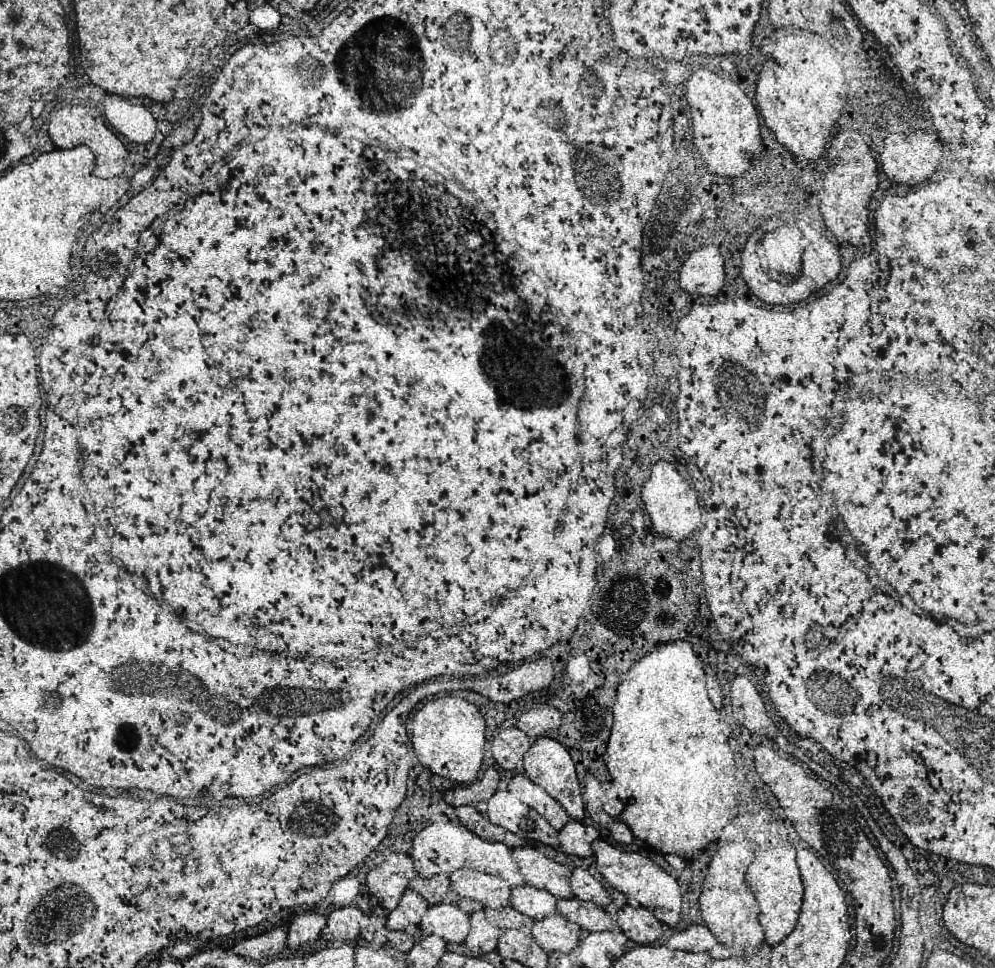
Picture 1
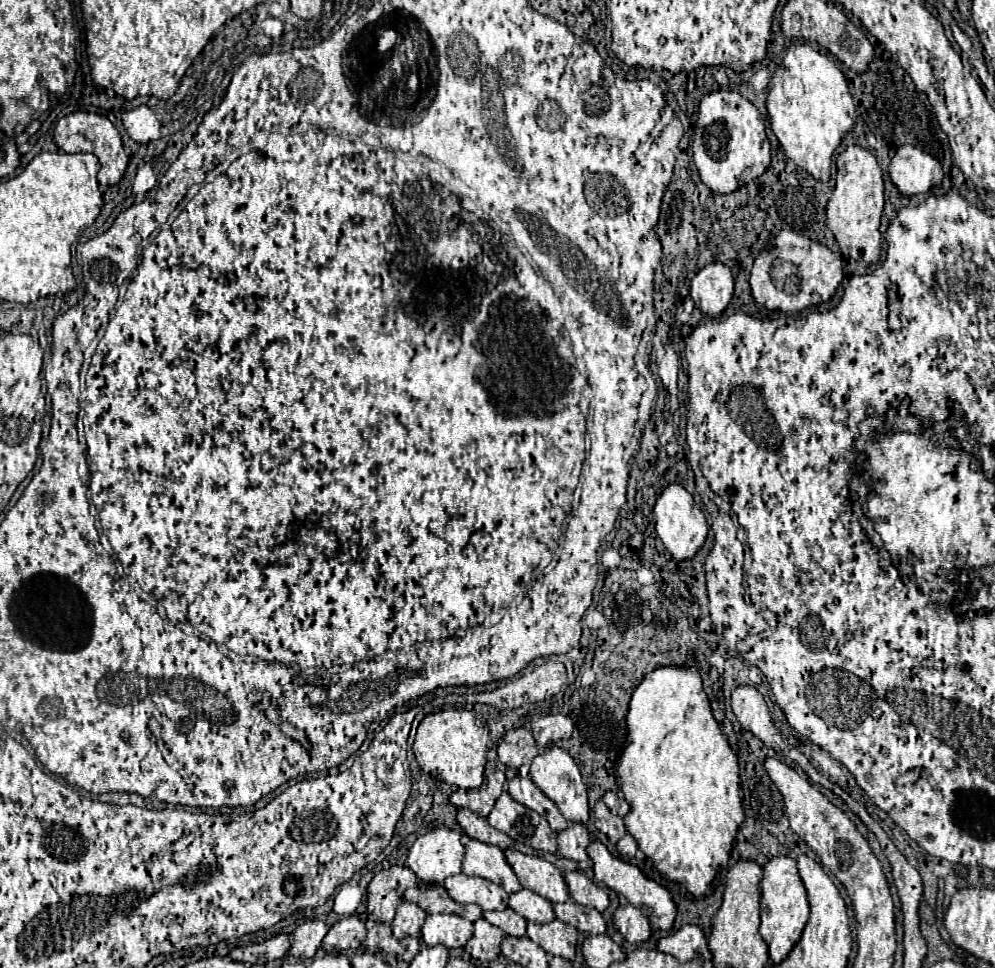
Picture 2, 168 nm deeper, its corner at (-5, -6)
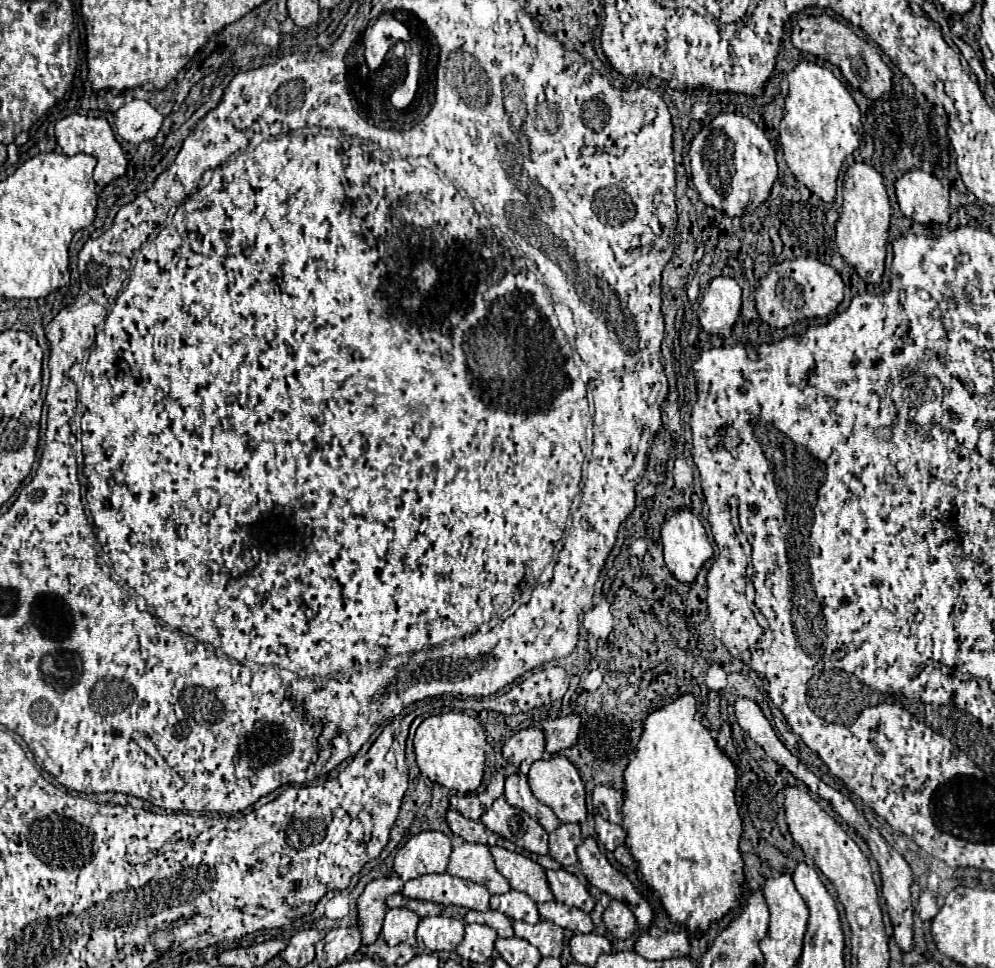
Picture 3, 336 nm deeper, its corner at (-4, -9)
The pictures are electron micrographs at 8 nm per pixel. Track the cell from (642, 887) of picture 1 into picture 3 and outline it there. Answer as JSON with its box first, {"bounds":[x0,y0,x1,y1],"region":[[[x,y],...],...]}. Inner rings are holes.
{"bounds":[576,838,654,928],"region":[[[586,838],[576,848],[576,852],[578,852],[578,860],[582,864],[582,872],[586,880],[598,890],[610,894],[614,900],[626,902],[632,908],[638,924],[642,928],[650,928],[654,922],[654,910],[650,902],[634,888],[634,884],[618,868],[614,868],[608,862],[608,858],[600,852],[596,840]]]}

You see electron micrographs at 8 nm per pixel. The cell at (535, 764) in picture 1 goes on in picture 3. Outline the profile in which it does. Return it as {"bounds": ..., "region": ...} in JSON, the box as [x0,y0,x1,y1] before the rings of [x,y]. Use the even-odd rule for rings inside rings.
{"bounds":[528,756,586,824],"region":[[[552,756],[550,760],[536,760],[530,768],[528,784],[534,792],[534,796],[540,802],[548,804],[562,822],[576,822],[576,824],[586,822],[584,782],[582,782],[578,770],[574,768],[574,764],[566,756]]]}

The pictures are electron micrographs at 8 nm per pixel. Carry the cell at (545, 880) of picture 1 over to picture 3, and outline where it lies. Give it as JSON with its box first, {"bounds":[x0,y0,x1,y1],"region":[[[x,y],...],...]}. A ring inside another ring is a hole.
{"bounds":[490,846,554,904],"region":[[[492,846],[490,852],[494,856],[496,868],[500,870],[502,876],[508,878],[514,890],[526,892],[538,904],[554,900],[548,878],[546,878],[546,870],[540,864],[536,864],[534,860],[522,854],[510,852],[502,846]]]}

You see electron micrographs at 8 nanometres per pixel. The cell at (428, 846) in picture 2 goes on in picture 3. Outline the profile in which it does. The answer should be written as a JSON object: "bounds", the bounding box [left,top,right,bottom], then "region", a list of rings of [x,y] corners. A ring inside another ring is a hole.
{"bounds":[394,832,452,882],"region":[[[420,832],[398,850],[394,858],[394,870],[404,882],[424,874],[442,874],[448,868],[450,852],[452,842],[446,834]]]}

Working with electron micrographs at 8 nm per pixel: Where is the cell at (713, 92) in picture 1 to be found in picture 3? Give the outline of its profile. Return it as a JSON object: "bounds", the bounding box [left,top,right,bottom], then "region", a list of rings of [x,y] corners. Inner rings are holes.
{"bounds":[690,112,778,216],"region":[[[718,112],[718,116],[702,126],[690,144],[692,182],[700,200],[728,216],[742,216],[760,206],[778,176],[774,148],[764,130],[738,112]]]}

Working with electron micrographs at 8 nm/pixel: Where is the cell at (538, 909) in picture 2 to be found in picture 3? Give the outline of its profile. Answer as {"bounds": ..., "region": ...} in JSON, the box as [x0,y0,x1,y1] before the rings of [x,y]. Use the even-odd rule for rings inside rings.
{"bounds":[492,890,542,924],"region":[[[510,890],[502,896],[492,896],[492,908],[504,912],[512,920],[524,920],[528,924],[538,924],[542,920],[538,912],[538,904],[524,892]]]}

